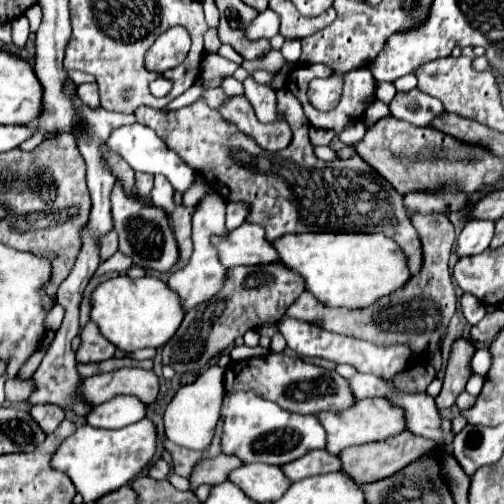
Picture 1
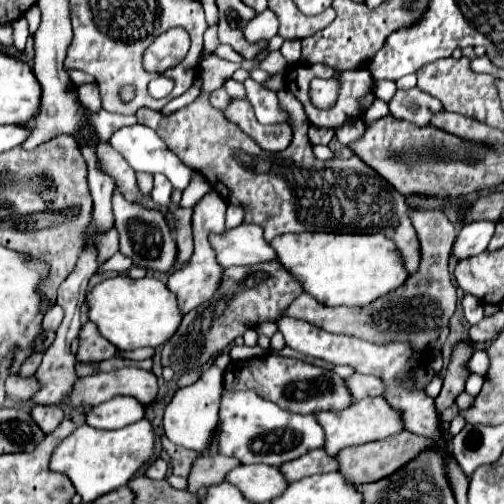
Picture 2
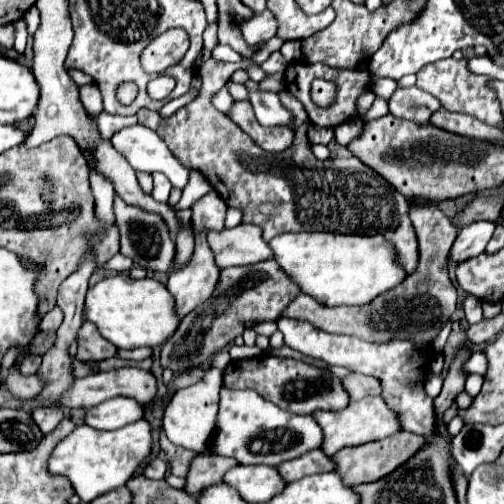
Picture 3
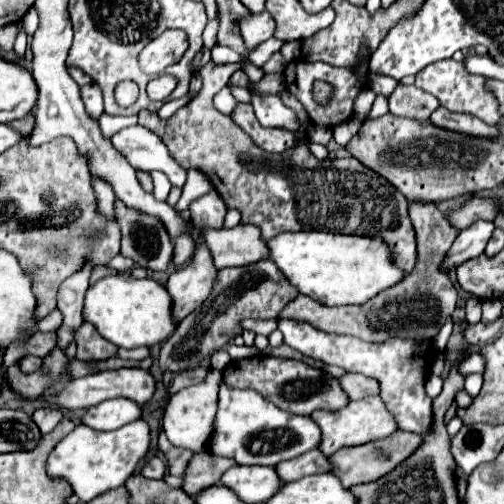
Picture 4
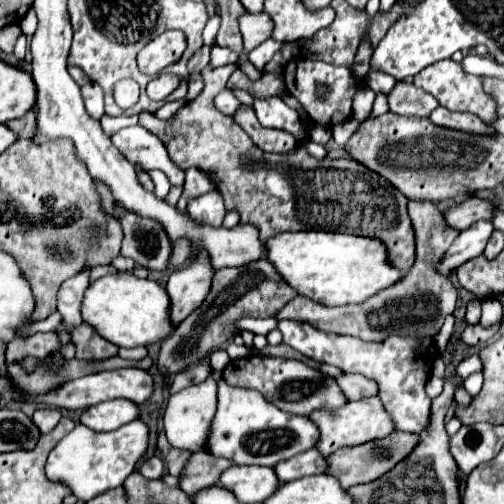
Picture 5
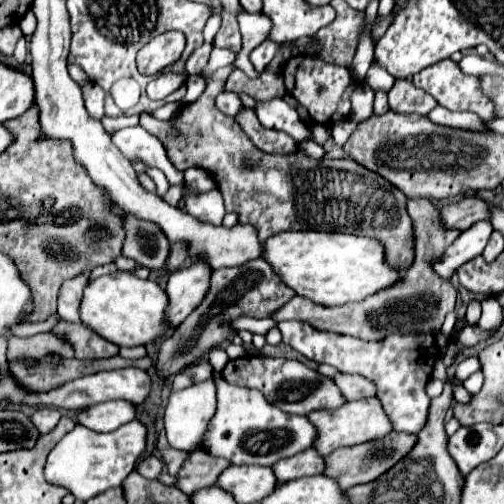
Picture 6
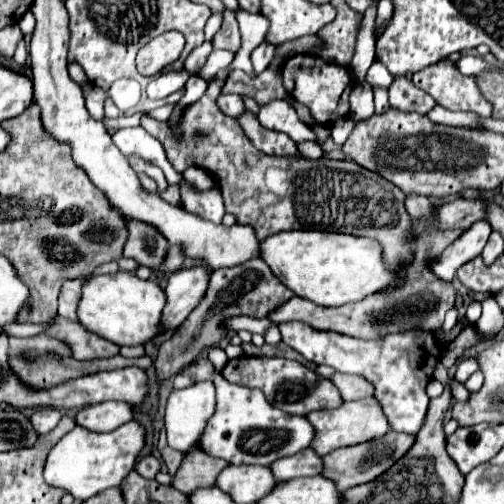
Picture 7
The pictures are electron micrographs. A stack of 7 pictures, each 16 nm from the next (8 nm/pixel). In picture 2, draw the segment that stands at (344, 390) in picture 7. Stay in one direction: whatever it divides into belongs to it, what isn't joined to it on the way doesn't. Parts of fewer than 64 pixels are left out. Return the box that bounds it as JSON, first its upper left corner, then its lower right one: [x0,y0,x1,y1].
[346,374,386,400]

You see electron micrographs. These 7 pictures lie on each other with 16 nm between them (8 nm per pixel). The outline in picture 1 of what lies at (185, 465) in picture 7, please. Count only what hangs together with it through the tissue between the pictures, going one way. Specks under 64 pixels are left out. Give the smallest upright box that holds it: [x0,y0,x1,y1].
[190,456,244,492]

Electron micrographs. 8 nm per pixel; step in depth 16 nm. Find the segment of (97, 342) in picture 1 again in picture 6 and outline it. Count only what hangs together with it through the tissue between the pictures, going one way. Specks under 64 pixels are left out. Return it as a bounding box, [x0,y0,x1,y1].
[50,320,118,360]

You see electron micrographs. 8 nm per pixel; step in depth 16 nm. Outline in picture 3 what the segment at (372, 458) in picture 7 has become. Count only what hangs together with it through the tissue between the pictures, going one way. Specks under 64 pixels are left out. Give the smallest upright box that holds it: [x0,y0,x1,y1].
[334,432,428,484]

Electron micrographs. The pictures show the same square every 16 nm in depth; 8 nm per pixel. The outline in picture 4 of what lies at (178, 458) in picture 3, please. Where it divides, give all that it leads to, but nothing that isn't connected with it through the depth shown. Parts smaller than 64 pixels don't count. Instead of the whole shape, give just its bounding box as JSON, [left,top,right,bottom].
[158,430,194,476]

